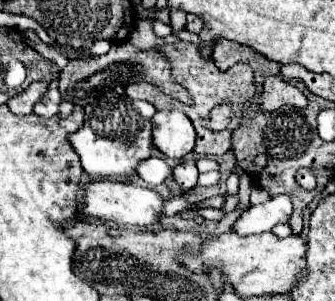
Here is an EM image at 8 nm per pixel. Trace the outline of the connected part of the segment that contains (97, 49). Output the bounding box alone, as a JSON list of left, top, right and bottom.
[77,41,111,55]

